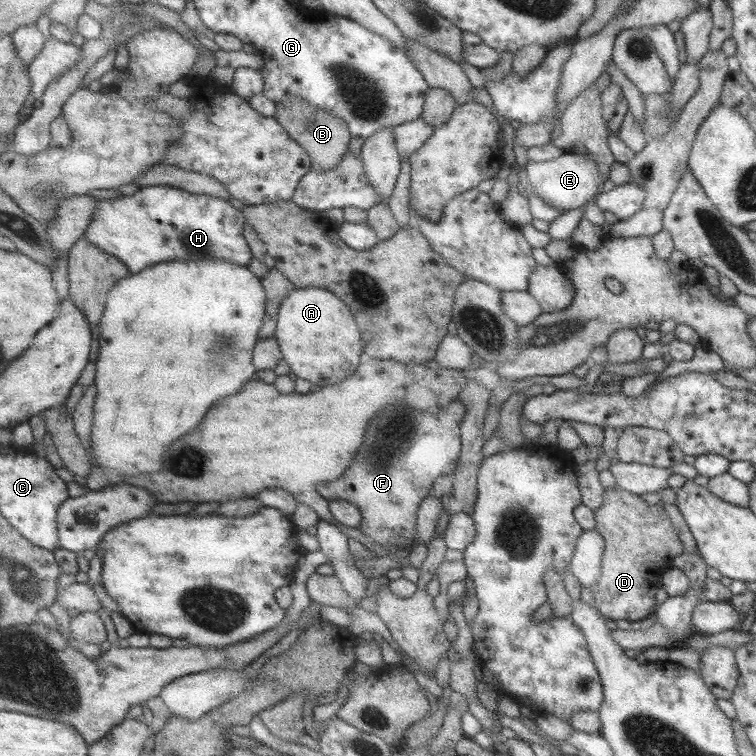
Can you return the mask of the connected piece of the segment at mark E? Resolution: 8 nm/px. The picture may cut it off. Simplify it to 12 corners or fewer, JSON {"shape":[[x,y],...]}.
{"shape":[[590,156],[529,161],[533,192],[559,210],[579,210],[599,185]]}

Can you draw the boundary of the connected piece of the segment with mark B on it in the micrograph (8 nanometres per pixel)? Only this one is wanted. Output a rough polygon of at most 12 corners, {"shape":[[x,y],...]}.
{"shape":[[301,97],[274,117],[312,158],[333,170],[353,142],[347,121]]}

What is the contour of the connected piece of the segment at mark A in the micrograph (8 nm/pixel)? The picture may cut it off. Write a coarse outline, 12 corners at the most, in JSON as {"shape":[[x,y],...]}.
{"shape":[[297,287],[276,337],[292,372],[321,387],[361,364],[349,306]]}

